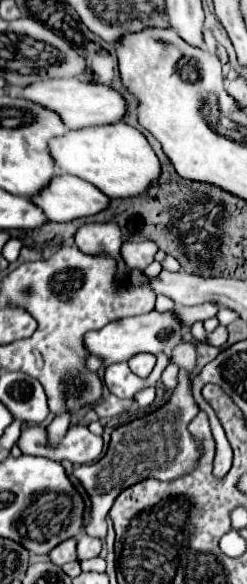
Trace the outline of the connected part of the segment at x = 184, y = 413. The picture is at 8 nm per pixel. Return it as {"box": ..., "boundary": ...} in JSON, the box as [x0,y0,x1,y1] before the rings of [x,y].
{"box":[73,369,199,541],"boundary":[[[185,369],[179,371],[179,385],[171,393],[171,399],[161,409],[145,415],[143,419],[135,419],[133,423],[115,429],[107,453],[97,463],[89,463],[73,469],[73,475],[83,483],[93,503],[91,523],[85,527],[85,533],[89,537],[97,537],[101,541],[105,539],[107,535],[105,515],[109,513],[115,497],[129,485],[149,477],[171,481],[177,479],[179,475],[189,473],[195,467],[199,459],[199,449],[195,439],[189,435],[187,425],[199,413],[199,407],[191,397],[191,381],[187,379],[187,375],[189,373]]]}

